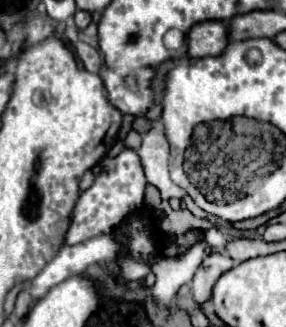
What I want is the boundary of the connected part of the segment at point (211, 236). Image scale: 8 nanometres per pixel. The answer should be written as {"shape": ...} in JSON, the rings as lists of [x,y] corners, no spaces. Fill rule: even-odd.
{"shape":[[[210,228],[210,230],[206,230],[206,242],[214,248],[214,250],[218,250],[218,252],[224,252],[224,244],[226,244],[226,236],[218,230],[218,228]]]}

